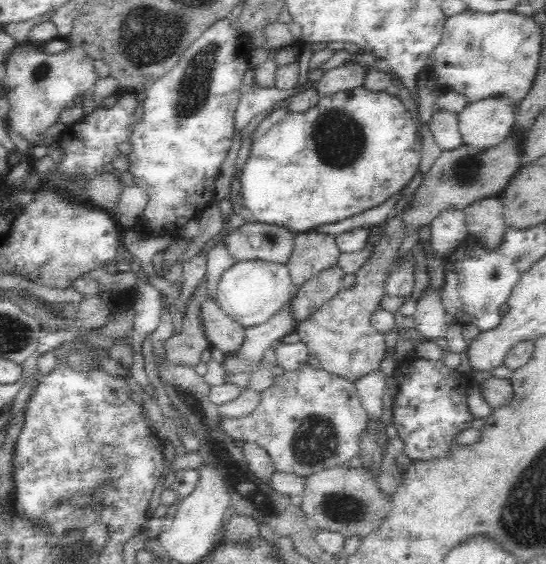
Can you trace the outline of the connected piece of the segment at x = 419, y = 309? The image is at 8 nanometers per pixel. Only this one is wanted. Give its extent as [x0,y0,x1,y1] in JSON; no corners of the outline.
[413,288,449,340]

